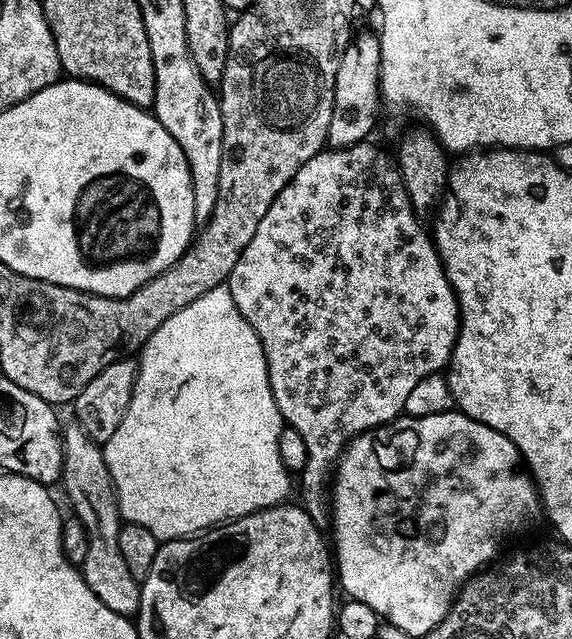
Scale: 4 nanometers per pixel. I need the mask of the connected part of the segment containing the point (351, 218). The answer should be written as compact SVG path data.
M372 142L363 144L355 144L349 148L328 148L323 152L314 154L314 158L310 158L310 162L306 162L306 166L302 166L298 170L298 174L294 174L294 178L286 187L278 194L278 198L274 198L274 202L270 206L270 210L266 210L266 214L262 218L262 222L258 222L258 230L254 230L254 238L250 238L250 246L246 246L246 250L242 250L242 258L238 258L238 266L234 266L234 270L228 275L227 286L230 294L234 298L234 306L238 306L238 310L242 314L242 318L246 318L246 322L250 322L250 326L254 330L254 334L258 334L258 338L262 342L262 350L266 358L266 366L268 367L268 377L270 378L270 390L274 394L274 402L278 406L278 410L282 414L285 425L294 430L298 430L298 434L302 434L302 439L306 441L306 466L298 476L298 492L300 488L301 507L304 507L310 518L316 525L325 527L331 521L331 495L330 481L334 469L339 461L340 455L344 453L345 448L355 436L360 436L364 432L368 432L372 428L380 428L383 424L389 424L397 416L401 415L406 406L406 397L410 395L410 390L414 390L414 385L422 382L422 378L426 378L432 372L443 373L449 367L452 359L452 351L456 345L458 338L458 330L460 329L460 307L456 301L454 290L450 286L450 282L444 273L444 267L440 261L440 255L436 252L436 246L431 235L424 233L421 217L417 216L412 209L410 198L406 194L406 186L400 177L400 169L391 155L387 156L380 148L375 148Z

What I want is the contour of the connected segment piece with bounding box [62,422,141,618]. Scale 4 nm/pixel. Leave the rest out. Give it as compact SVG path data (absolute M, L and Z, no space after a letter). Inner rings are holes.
M65 423L62 428L64 438L64 474L62 485L68 500L72 503L71 515L84 523L84 529L90 542L86 550L86 562L82 565L84 581L94 594L98 594L103 604L114 614L135 617L140 610L141 581L130 574L122 558L122 546L118 542L122 517L116 505L116 487L112 485L112 475L106 466L106 458L101 445L95 444L80 425Z

